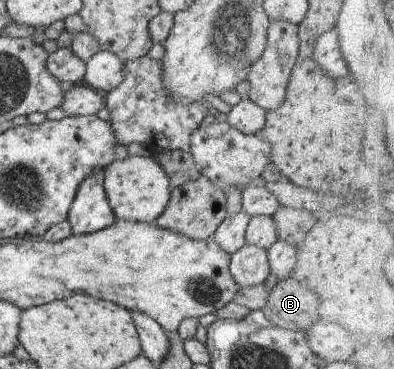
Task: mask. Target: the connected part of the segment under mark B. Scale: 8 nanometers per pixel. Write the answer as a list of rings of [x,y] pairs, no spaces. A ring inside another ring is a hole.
[[[292,278],[279,281],[262,309],[275,326],[290,331],[307,331],[317,321],[316,298],[306,286]]]

